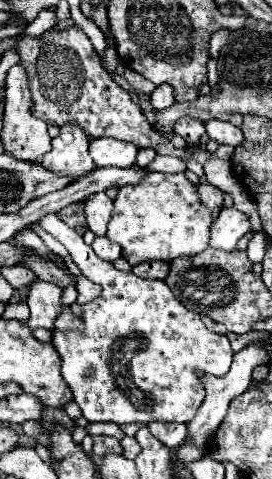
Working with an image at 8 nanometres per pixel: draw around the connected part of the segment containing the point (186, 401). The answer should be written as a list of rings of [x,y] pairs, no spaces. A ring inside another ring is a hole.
[[[55,213],[45,215],[39,221],[39,225],[69,251],[71,259],[81,269],[81,273],[89,281],[99,283],[103,289],[97,299],[81,307],[85,315],[85,335],[79,335],[75,331],[53,333],[53,345],[63,359],[63,367],[61,367],[63,379],[71,387],[75,403],[81,407],[83,417],[89,423],[113,421],[117,425],[152,421],[169,422],[169,419],[177,419],[175,423],[189,423],[205,399],[205,389],[197,379],[197,371],[211,375],[225,375],[233,359],[229,339],[225,335],[207,329],[195,311],[185,309],[175,299],[175,295],[171,293],[165,281],[141,279],[133,273],[117,271],[109,261],[99,259],[91,249],[91,245],[87,245],[83,237],[77,231],[73,231],[69,225],[65,225]]]

